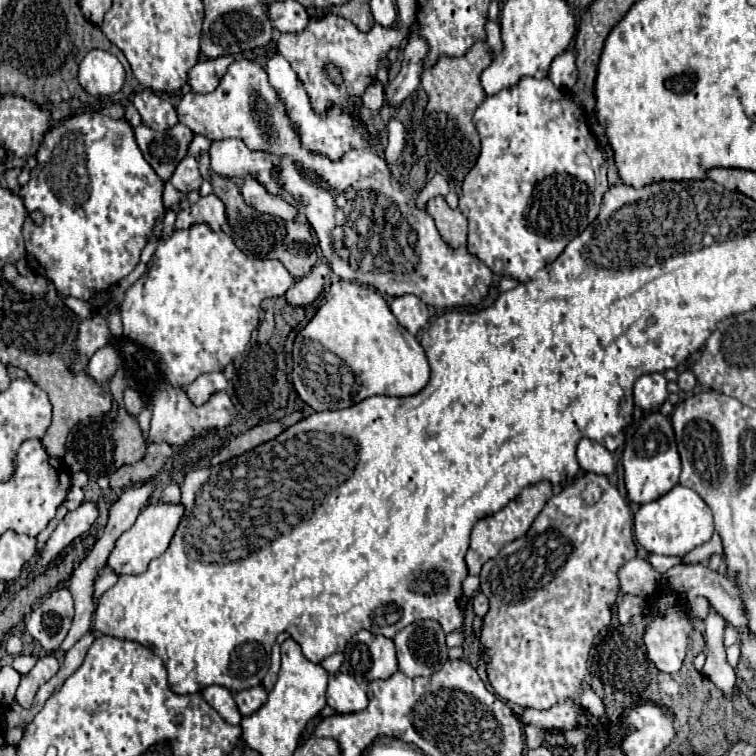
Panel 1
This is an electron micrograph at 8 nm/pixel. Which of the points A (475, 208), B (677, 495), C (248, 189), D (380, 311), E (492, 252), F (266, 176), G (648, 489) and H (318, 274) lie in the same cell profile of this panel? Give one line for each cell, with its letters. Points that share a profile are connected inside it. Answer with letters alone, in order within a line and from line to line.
A E
B
C
D
F
G
H

